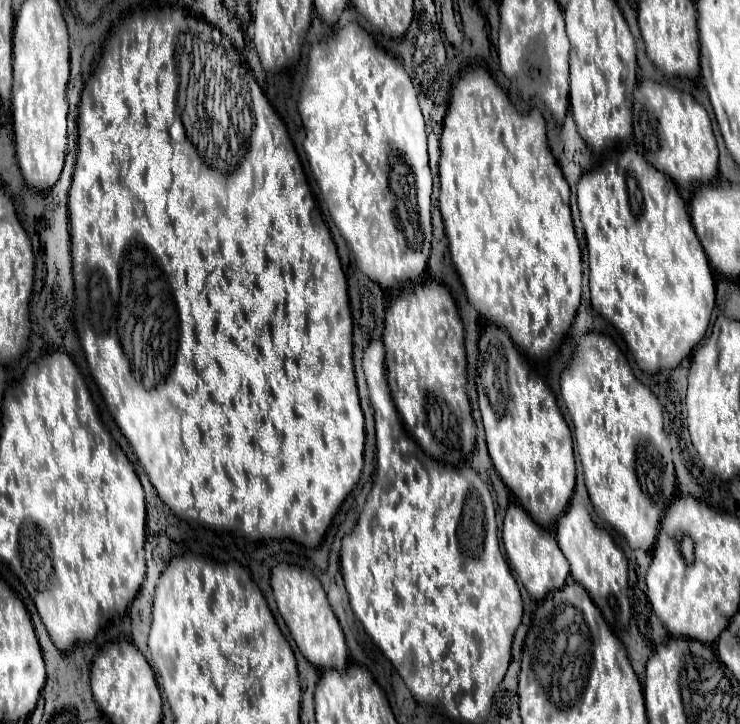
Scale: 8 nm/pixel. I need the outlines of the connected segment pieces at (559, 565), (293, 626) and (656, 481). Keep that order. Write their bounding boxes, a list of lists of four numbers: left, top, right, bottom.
[[502,504,570,600],[272,564,348,670],[560,332,676,550]]

